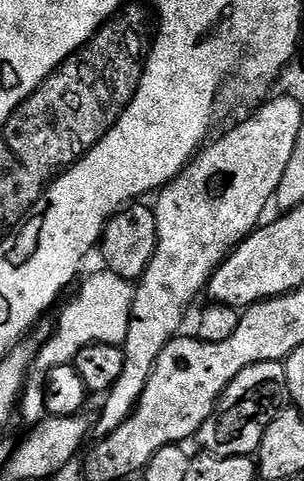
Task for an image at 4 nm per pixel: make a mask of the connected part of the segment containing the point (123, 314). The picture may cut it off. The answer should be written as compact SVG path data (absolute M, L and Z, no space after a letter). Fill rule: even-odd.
M99 268L96 274L91 274L87 279L82 279L83 284L79 288L75 299L64 308L59 314L59 323L55 326L55 331L51 334L51 339L44 346L38 347L33 369L28 377L27 385L23 387L23 396L21 399L21 414L28 418L29 423L38 424L42 422L47 414L47 404L45 402L45 392L43 391L43 380L45 375L53 368L61 368L74 363L77 352L94 342L109 344L110 346L122 346L125 336L129 332L129 316L133 308L133 296L135 295L135 286L130 281L121 276L117 276L106 268Z

